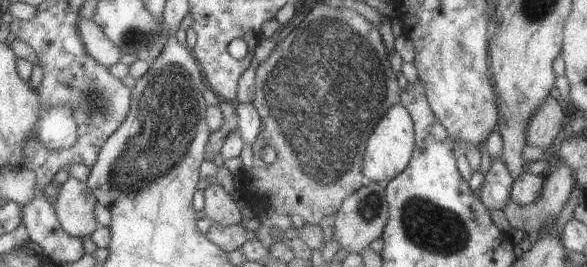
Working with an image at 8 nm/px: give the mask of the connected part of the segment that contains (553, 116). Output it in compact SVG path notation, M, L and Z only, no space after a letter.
M552 96L545 97L538 103L535 111L532 111L531 117L528 117L524 131L527 145L547 152L552 140L567 120L567 111L564 104Z

